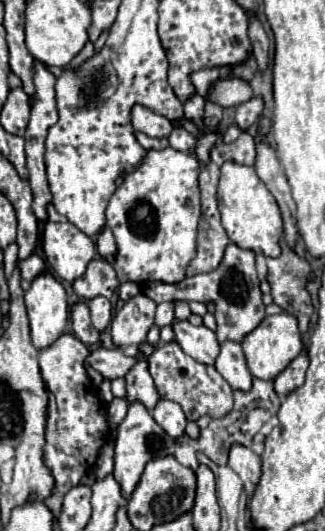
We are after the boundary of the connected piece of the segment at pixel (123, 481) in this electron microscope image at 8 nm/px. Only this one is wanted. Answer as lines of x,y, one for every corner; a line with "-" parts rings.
140,402
130,404
126,418
118,426
118,438
114,442
114,470
112,470
112,474
114,474
114,480
120,484
122,496
128,498
132,494
132,490
138,486
146,462
174,454
174,446
176,446
176,442
154,422
150,412

